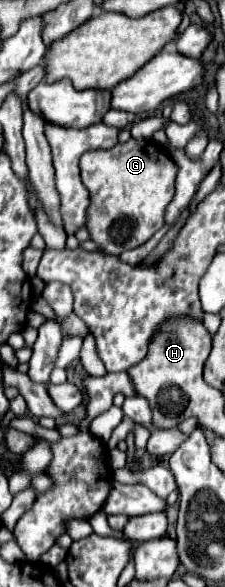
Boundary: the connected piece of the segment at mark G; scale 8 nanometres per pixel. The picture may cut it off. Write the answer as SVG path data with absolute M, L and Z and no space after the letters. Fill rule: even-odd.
M129 139L115 149L89 151L81 159L81 179L91 195L87 229L103 253L121 255L149 241L165 223L165 211L175 197L175 161L147 139Z

